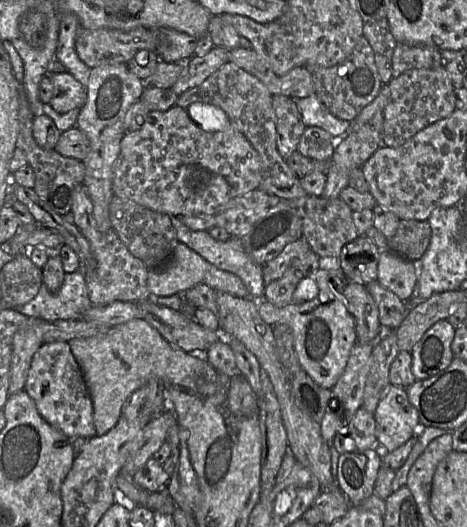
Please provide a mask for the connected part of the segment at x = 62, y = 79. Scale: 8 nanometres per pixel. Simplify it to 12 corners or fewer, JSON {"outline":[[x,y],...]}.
{"outline":[[68,71],[51,74],[52,109],[81,109],[85,87]]}

